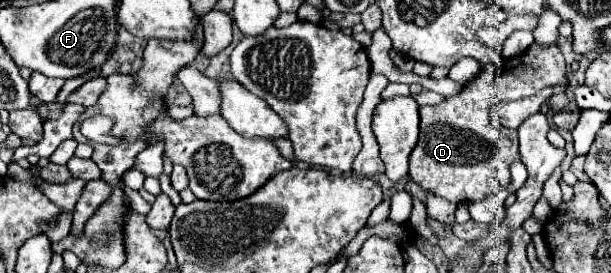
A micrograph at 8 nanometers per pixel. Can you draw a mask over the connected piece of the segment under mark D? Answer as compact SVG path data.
M534 42L524 54L512 58L508 64L510 66L506 70L500 70L496 78L488 78L486 68L484 68L476 78L466 82L466 86L456 96L450 96L436 106L422 106L420 108L420 136L418 136L416 148L410 154L410 172L408 174L424 190L430 190L436 196L442 196L454 204L462 204L462 202L468 204L468 202L484 200L496 188L510 184L510 166L520 160L518 136L516 136L516 130L508 130L508 128L496 130L492 126L492 122L490 122L492 108L500 102L522 98L524 94L534 96L534 94L542 92L544 88L554 88L558 84L566 86L568 80L566 80L564 56L562 56L560 48L554 44L540 46Z

